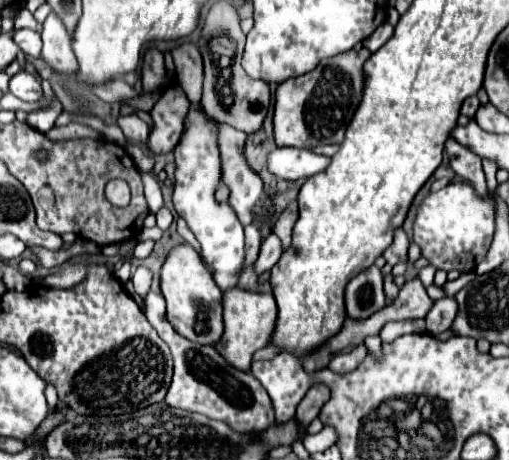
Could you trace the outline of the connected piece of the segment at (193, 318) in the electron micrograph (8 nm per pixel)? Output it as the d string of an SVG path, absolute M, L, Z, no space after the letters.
M178 245L166 257L162 267L160 279L162 295L168 305L168 321L172 327L184 335L186 339L200 343L200 345L216 345L224 335L224 321L222 321L222 291L212 279L212 273L200 259L198 251L190 245Z

